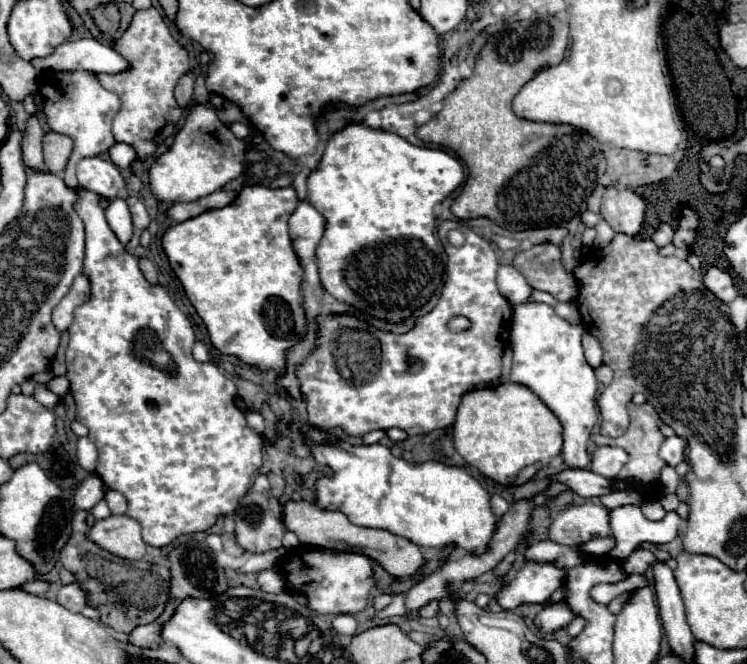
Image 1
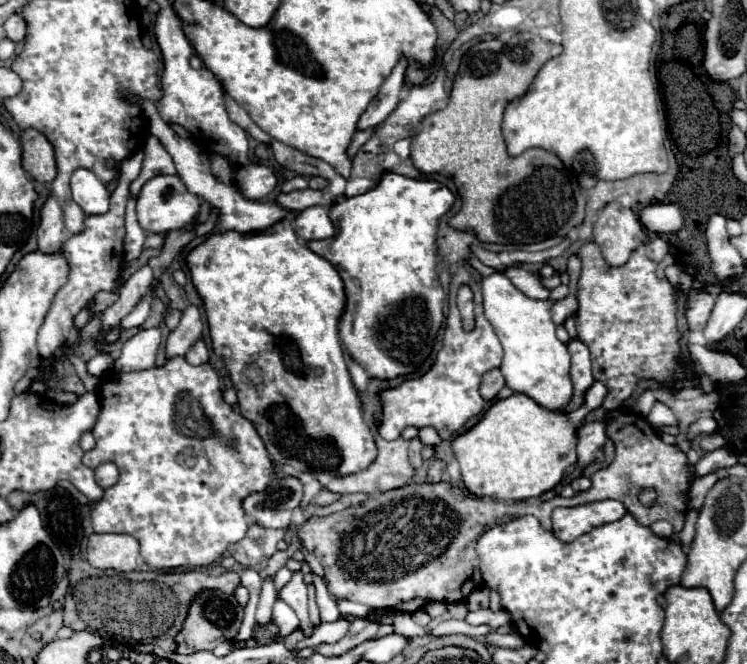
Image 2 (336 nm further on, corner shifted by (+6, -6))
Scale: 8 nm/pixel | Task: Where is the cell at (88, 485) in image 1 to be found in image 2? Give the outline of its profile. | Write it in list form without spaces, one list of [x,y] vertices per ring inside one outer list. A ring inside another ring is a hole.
[[[102,463],[94,469],[94,473],[96,473],[96,483],[102,489],[108,489],[118,481],[118,469],[114,467],[114,463]]]

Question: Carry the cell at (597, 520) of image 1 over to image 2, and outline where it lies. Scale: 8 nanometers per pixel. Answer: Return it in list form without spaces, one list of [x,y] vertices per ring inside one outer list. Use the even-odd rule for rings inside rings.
[[[614,499],[586,503],[570,509],[558,507],[552,513],[552,533],[562,543],[572,543],[574,539],[588,533],[590,529],[618,521],[624,515],[626,515],[626,507]]]

